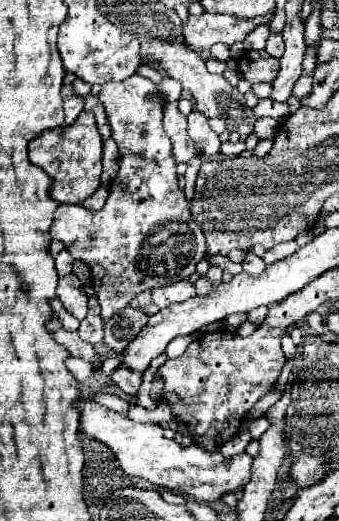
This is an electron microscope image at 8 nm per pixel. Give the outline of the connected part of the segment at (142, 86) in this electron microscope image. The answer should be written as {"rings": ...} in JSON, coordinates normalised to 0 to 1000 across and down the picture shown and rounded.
{"rings":[[[389,144],[372,155],[324,155],[301,163],[289,186],[307,198],[330,263],[354,286],[354,328],[324,355],[319,386],[295,405],[265,405],[242,393],[171,393],[147,451],[153,459],[183,463],[218,497],[236,497],[265,512],[301,612],[313,616],[360,597],[407,562],[555,536],[578,520],[584,501],[608,489],[608,463],[590,432],[566,420],[543,367],[525,359],[507,271],[478,244],[484,194],[460,179],[460,163],[431,148]]]}

